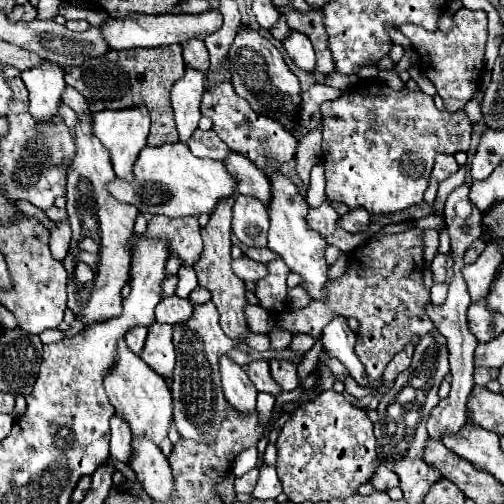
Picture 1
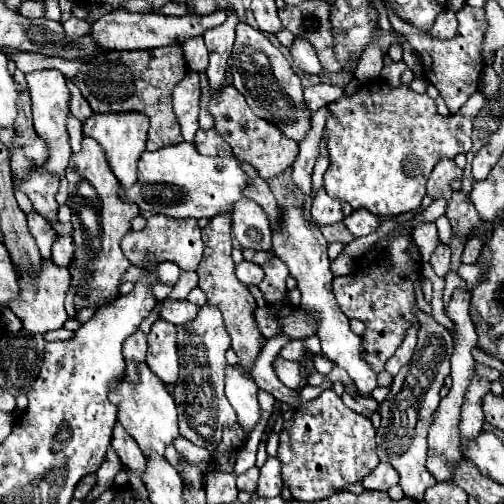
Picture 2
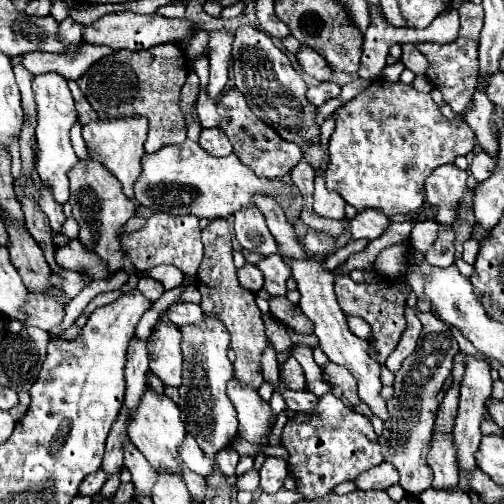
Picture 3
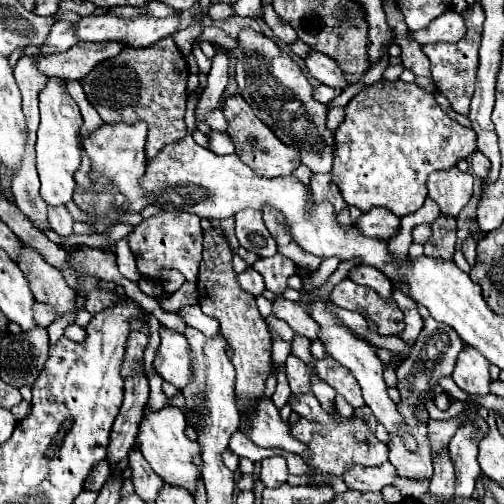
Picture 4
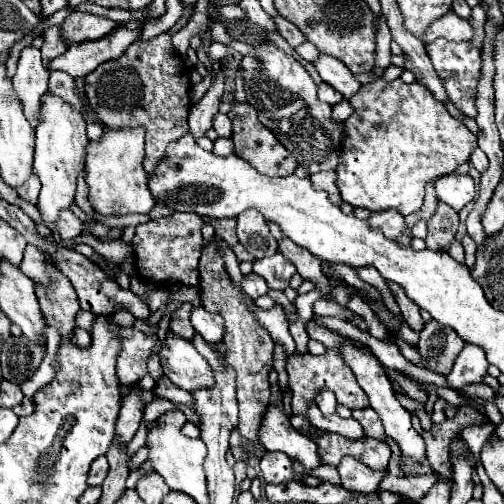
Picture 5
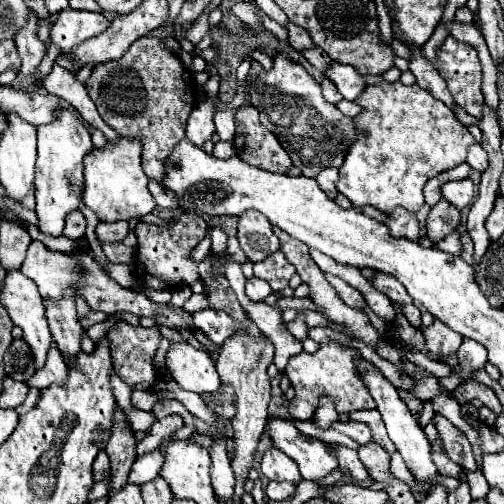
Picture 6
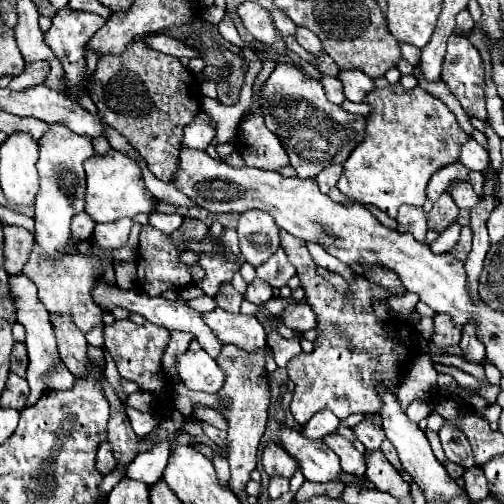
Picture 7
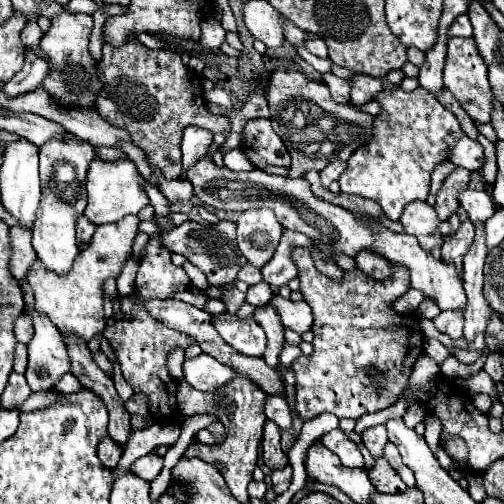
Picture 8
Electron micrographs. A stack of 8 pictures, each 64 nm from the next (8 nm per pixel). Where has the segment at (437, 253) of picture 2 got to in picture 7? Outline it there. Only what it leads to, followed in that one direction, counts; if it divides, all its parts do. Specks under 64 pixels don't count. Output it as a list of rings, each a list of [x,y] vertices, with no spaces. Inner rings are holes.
[[[448,190],[434,202],[434,208],[428,212],[428,228],[434,232],[444,232],[450,224],[454,224],[458,218],[458,206],[452,202],[452,196]]]

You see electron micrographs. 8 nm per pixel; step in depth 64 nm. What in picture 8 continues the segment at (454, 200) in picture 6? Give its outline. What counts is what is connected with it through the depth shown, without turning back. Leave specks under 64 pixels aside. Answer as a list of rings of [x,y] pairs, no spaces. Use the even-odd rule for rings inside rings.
[[[464,188],[462,192],[458,192],[458,202],[468,212],[472,222],[486,222],[496,212],[496,204],[486,192]]]

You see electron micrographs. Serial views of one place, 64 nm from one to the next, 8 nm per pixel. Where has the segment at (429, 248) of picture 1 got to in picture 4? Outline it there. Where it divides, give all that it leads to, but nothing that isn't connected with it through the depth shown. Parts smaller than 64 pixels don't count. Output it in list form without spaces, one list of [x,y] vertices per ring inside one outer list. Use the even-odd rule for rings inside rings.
[[[420,224],[412,230],[412,238],[416,244],[426,244],[426,240],[430,240],[430,236],[432,236],[430,232],[432,232],[430,224]]]

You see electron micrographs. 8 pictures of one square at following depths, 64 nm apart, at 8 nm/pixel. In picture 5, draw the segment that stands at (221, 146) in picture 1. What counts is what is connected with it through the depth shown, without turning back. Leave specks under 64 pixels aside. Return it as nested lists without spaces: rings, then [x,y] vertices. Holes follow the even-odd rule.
[[[216,138],[214,140],[214,154],[218,156],[226,156],[226,154],[232,154],[234,152],[234,144],[230,138]]]

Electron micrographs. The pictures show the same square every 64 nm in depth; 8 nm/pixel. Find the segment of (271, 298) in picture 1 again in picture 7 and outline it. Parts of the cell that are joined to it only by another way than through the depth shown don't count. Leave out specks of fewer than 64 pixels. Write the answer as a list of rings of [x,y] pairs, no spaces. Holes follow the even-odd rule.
[[[280,248],[278,252],[274,252],[264,264],[260,264],[256,268],[256,276],[264,282],[268,282],[272,288],[282,288],[286,286],[286,282],[296,274],[294,266],[288,262],[284,250]]]

